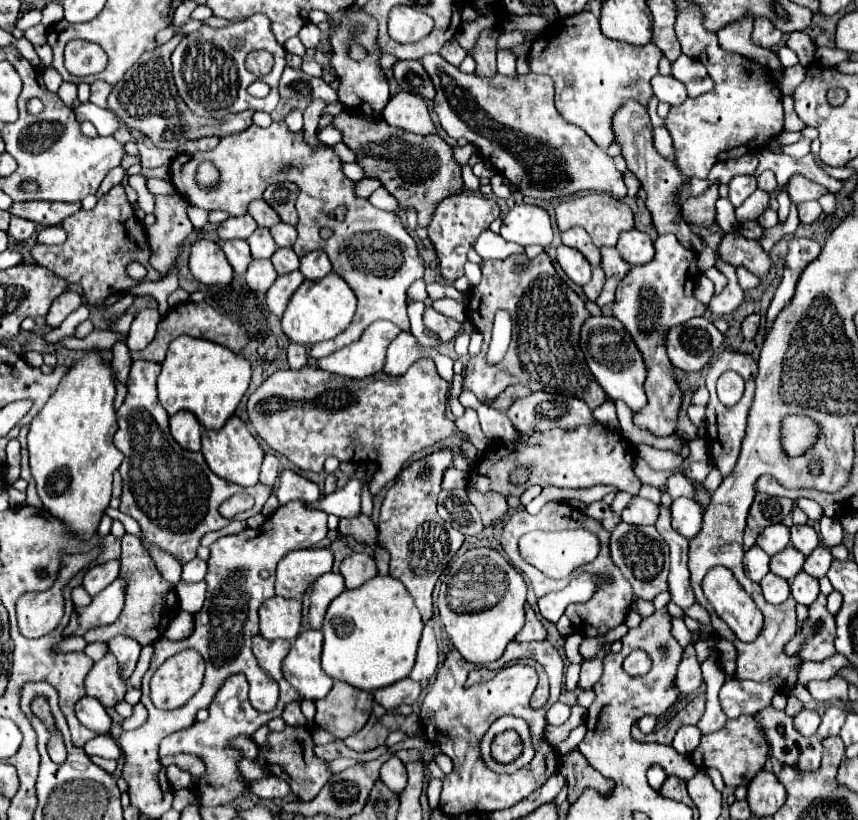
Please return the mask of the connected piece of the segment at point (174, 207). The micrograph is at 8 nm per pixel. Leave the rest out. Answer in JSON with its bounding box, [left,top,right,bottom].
[147,197,193,275]

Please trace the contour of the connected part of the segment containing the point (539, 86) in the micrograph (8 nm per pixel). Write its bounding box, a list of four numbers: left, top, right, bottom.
[421,55,627,199]

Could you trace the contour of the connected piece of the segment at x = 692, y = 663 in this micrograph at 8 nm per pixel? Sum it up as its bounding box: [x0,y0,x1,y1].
[675,645,705,695]

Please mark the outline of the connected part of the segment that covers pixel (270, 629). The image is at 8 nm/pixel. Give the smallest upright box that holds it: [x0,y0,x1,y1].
[259,597,301,641]

